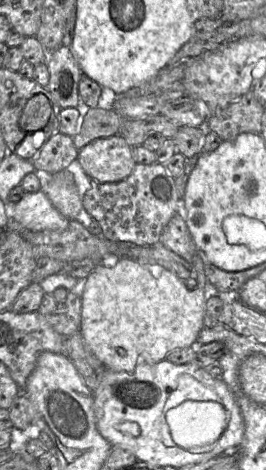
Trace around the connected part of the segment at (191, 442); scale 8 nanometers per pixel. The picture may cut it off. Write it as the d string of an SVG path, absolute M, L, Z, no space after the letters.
M186 401L166 413L174 442L183 449L215 443L227 427L225 409L214 402Z

